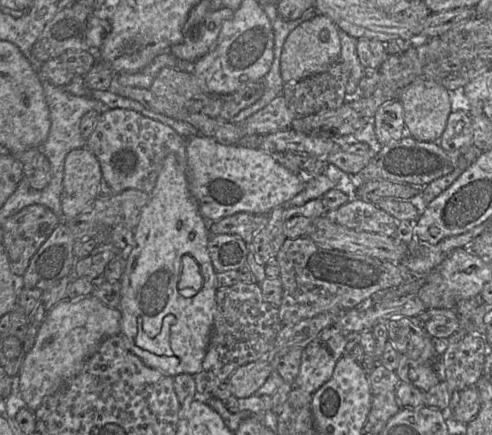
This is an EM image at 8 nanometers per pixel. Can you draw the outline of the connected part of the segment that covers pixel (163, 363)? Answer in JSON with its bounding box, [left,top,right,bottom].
[117,154,217,377]

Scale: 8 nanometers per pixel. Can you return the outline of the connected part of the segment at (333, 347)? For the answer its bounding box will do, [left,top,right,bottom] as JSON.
[296,327,347,394]

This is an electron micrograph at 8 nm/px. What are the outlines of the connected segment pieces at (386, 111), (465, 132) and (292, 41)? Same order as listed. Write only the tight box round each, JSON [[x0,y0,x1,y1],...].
[[372,99,407,145],[438,110,473,151],[280,13,341,82]]

